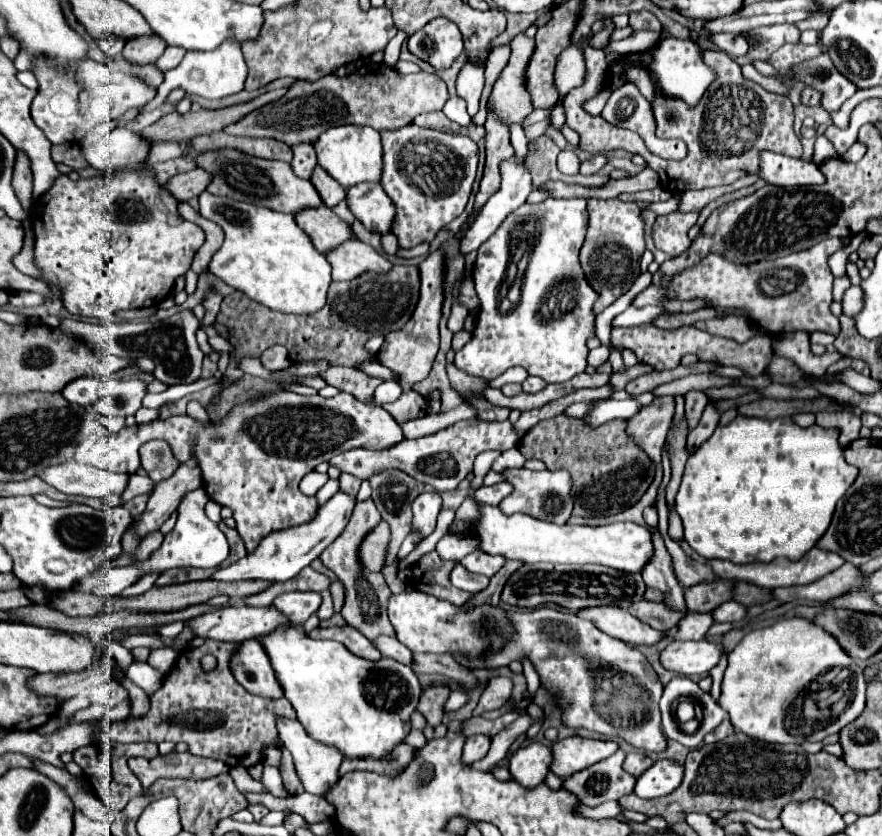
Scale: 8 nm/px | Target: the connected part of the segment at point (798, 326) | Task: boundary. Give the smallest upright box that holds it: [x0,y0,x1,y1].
[635,239,843,335]

